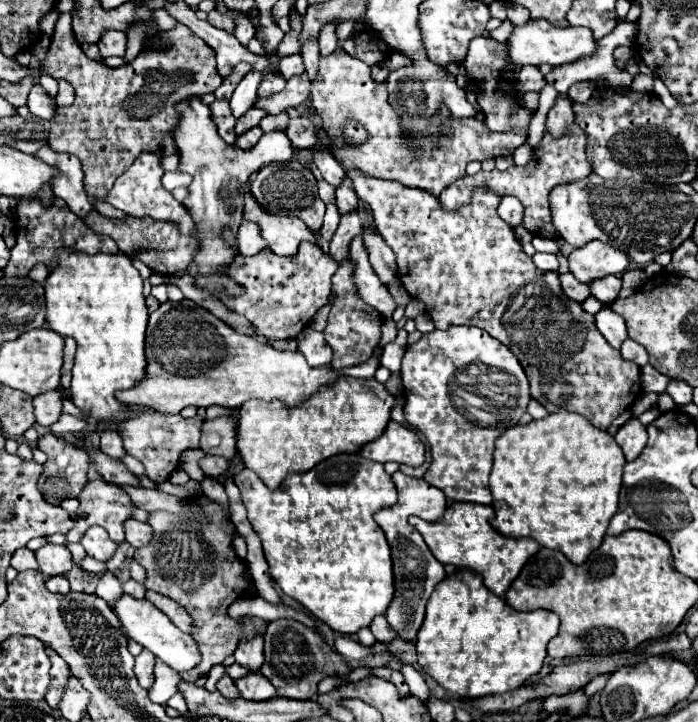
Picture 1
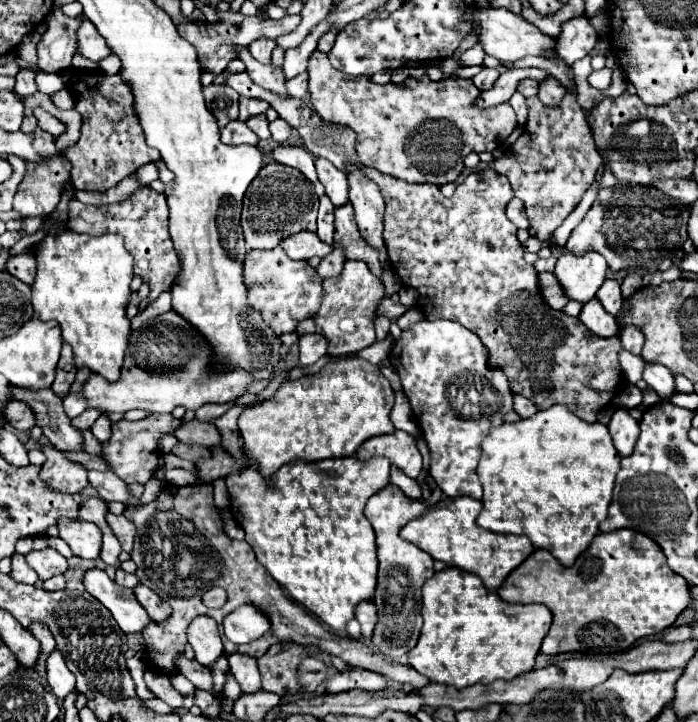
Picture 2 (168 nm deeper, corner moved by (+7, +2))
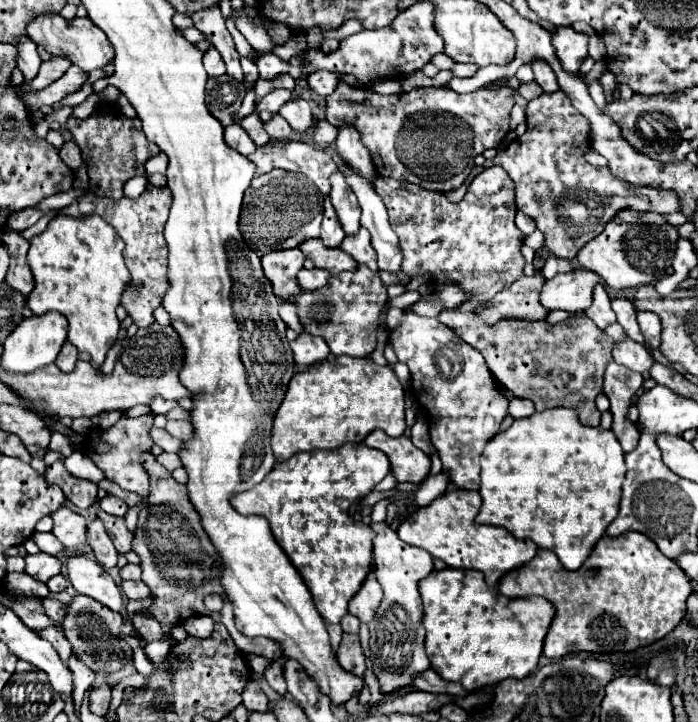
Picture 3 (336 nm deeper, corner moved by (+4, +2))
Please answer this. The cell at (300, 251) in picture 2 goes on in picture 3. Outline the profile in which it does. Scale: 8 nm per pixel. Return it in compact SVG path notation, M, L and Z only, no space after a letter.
M321 239L305 241L301 245L301 251L315 263L317 269L325 269L331 275L339 275L341 271L355 271L357 269L357 261L349 253L345 253L339 247L329 249L321 243Z

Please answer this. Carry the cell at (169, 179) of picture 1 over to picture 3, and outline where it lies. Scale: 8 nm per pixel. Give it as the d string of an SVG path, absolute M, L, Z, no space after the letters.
M159 153L159 155L151 157L145 167L147 167L147 173L149 173L149 175L151 175L151 173L165 173L168 167L168 157L165 153Z

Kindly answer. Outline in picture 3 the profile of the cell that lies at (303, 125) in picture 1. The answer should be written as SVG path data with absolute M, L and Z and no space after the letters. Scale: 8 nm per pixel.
M279 113L273 115L267 123L263 123L263 127L265 127L267 135L269 135L273 141L285 141L285 139L289 139L289 135L291 135L289 123L287 123Z

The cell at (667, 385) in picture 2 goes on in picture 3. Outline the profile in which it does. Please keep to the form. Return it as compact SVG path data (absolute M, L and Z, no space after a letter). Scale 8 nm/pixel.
M623 337L621 341L615 343L615 347L613 347L613 359L619 365L623 365L623 367L627 367L631 371L639 371L639 373L649 371L651 363L655 361L653 355L643 345L635 343L629 337Z

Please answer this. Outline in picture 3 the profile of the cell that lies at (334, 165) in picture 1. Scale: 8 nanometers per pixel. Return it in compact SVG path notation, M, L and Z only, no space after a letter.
M331 175L331 203L337 211L339 223L347 235L355 235L361 227L359 219L359 203L355 203L355 195L351 195L347 183L343 183L343 175Z

